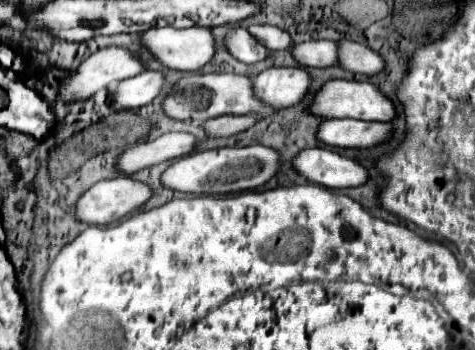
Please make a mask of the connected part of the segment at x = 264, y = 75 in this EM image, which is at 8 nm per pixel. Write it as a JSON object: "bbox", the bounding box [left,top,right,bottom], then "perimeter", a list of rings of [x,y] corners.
{"bbox":[251,68,309,108],"perimeter":[[[267,68],[251,78],[255,96],[271,108],[289,108],[309,92],[309,74],[303,68]]]}

